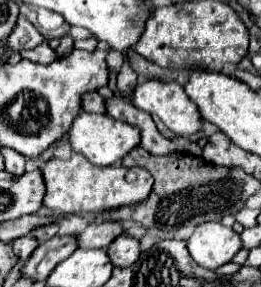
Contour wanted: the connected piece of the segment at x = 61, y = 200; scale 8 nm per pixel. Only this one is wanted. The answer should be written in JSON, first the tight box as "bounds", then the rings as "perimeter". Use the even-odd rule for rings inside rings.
{"bounds":[42,152,152,214],"perimeter":[[[72,152],[68,160],[52,158],[42,166],[46,196],[44,204],[60,214],[78,214],[78,212],[98,212],[112,210],[128,204],[138,204],[148,198],[152,190],[152,174],[146,168],[124,168],[124,166],[92,166],[82,154]]]}

